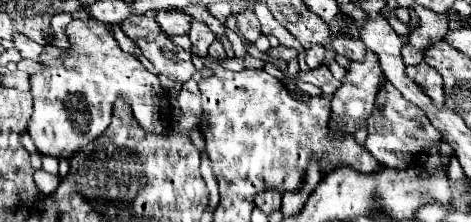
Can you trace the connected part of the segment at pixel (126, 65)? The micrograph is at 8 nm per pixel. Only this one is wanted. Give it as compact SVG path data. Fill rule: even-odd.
M72 20L64 34L70 38L70 48L54 48L54 52L48 54L48 38L54 38L52 28L46 32L46 44L42 54L38 56L38 62L42 64L42 70L30 76L32 96L34 96L34 112L28 120L28 134L32 136L38 152L42 156L56 156L56 158L72 158L72 154L78 154L84 150L88 142L98 138L110 122L112 116L112 102L116 98L126 100L132 106L132 114L138 120L138 124L152 134L162 134L166 130L166 116L170 116L170 106L166 92L162 90L158 76L148 72L134 56L120 50L118 42L112 36L112 28L108 24L90 22L90 20ZM88 72L94 72L94 80L88 80Z

